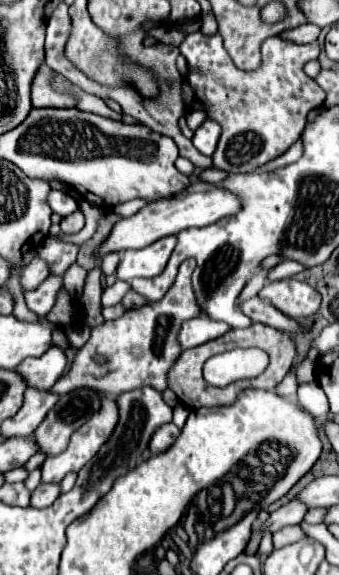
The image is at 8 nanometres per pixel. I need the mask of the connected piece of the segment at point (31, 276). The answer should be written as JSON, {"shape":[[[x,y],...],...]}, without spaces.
{"shape":[[[34,258],[28,266],[24,266],[24,270],[20,274],[22,290],[36,290],[46,278],[48,278],[48,266],[44,266],[44,262],[40,262],[40,258]]]}

